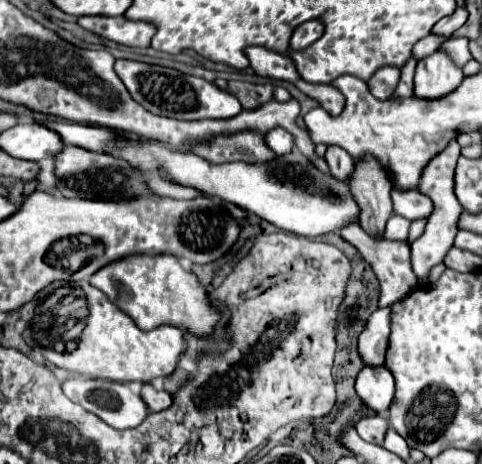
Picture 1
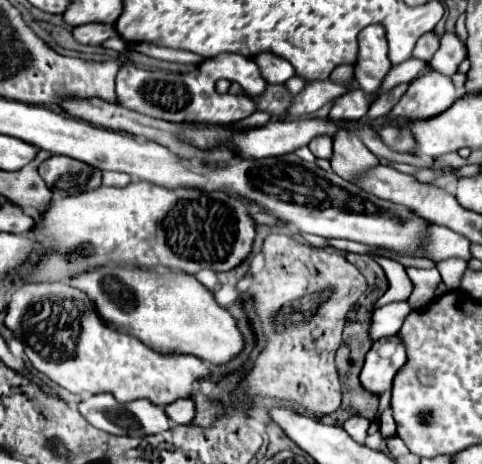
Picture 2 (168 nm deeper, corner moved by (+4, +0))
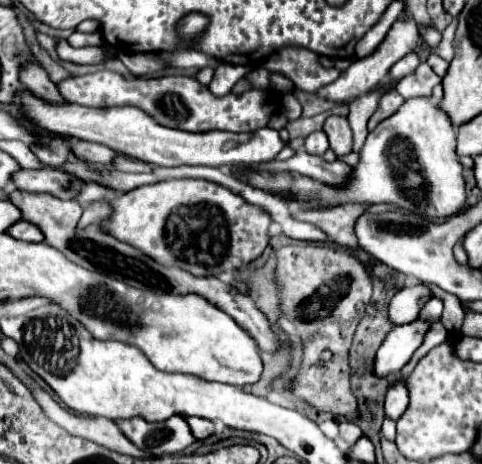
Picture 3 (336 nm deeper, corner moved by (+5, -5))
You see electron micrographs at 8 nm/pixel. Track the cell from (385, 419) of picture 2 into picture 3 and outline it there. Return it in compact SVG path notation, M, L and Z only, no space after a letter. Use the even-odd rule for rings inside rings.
M398 381L394 387L388 389L386 401L384 401L384 413L388 419L398 421L408 405L408 391L404 387L404 381Z

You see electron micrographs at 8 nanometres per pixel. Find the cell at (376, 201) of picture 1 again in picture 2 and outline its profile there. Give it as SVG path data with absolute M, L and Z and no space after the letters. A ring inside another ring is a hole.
M337 130L337 134L333 136L331 156L331 168L335 174L339 174L345 180L351 180L359 176L363 170L377 164L379 164L377 156L367 150L367 146L359 140L355 132Z

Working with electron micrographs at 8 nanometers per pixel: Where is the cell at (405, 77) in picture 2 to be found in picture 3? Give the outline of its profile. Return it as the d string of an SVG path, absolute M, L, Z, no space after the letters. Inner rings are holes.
M382 85L382 87L376 87L374 91L350 101L350 113L348 113L348 123L354 131L354 151L360 151L362 145L364 145L364 139L368 135L368 129L366 129L366 123L368 119L372 117L372 113L378 109L378 101L382 95L386 95L390 91L390 85Z

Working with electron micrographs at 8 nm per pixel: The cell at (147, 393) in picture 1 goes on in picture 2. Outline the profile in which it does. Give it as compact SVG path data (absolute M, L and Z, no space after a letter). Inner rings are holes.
M177 400L165 408L167 416L175 424L191 424L195 418L195 402L193 400Z

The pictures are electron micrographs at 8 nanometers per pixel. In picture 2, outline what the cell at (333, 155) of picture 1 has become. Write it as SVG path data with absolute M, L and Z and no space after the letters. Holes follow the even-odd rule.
M319 136L319 138L313 138L309 142L309 150L313 152L315 158L331 158L333 154L333 140L331 136Z

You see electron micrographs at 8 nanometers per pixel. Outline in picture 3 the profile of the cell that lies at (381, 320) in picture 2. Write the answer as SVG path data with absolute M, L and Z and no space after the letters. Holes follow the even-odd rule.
M422 283L408 285L394 295L388 305L388 319L392 325L404 325L418 317L422 305L430 299L430 289Z

